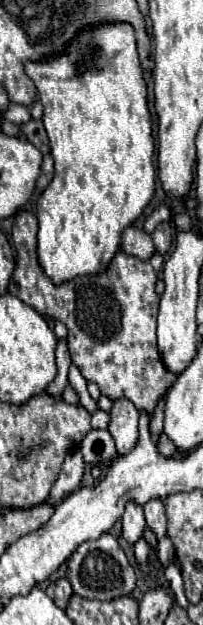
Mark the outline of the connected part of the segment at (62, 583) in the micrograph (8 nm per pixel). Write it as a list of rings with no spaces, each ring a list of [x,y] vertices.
[[[59,579],[59,581],[55,583],[55,587],[47,587],[47,595],[55,601],[55,605],[57,605],[59,609],[65,609],[69,597],[73,595],[71,583],[69,583],[67,579]]]

